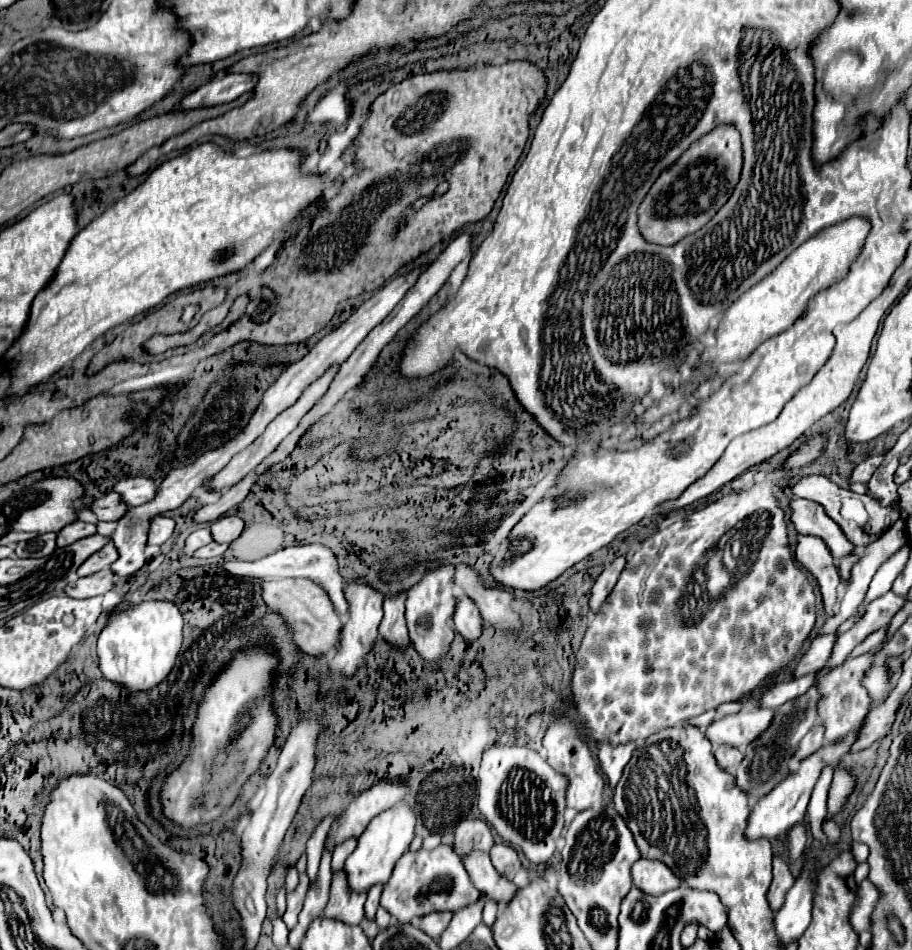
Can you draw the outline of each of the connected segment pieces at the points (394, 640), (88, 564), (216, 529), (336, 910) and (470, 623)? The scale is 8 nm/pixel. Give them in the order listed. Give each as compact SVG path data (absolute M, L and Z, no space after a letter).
M406 593L386 595L384 599L384 619L380 623L380 635L394 647L406 647L410 643L406 619L404 619Z
M108 543L104 549L96 551L90 559L86 559L86 561L80 565L78 577L86 577L86 575L92 575L92 573L96 573L96 571L100 571L100 569L106 569L106 567L110 567L116 559L118 559L118 551L114 549L112 543Z
M224 515L218 521L212 521L210 529L212 529L212 537L216 543L232 543L234 539L240 537L244 529L244 521L234 515Z
M344 871L334 873L330 887L330 901L324 909L324 917L342 921L346 925L360 925L364 919L366 893L354 893L348 887Z
M458 595L458 605L456 605L452 621L454 621L456 631L462 633L462 637L466 641L476 641L482 633L480 611L478 611L476 603L466 595Z

